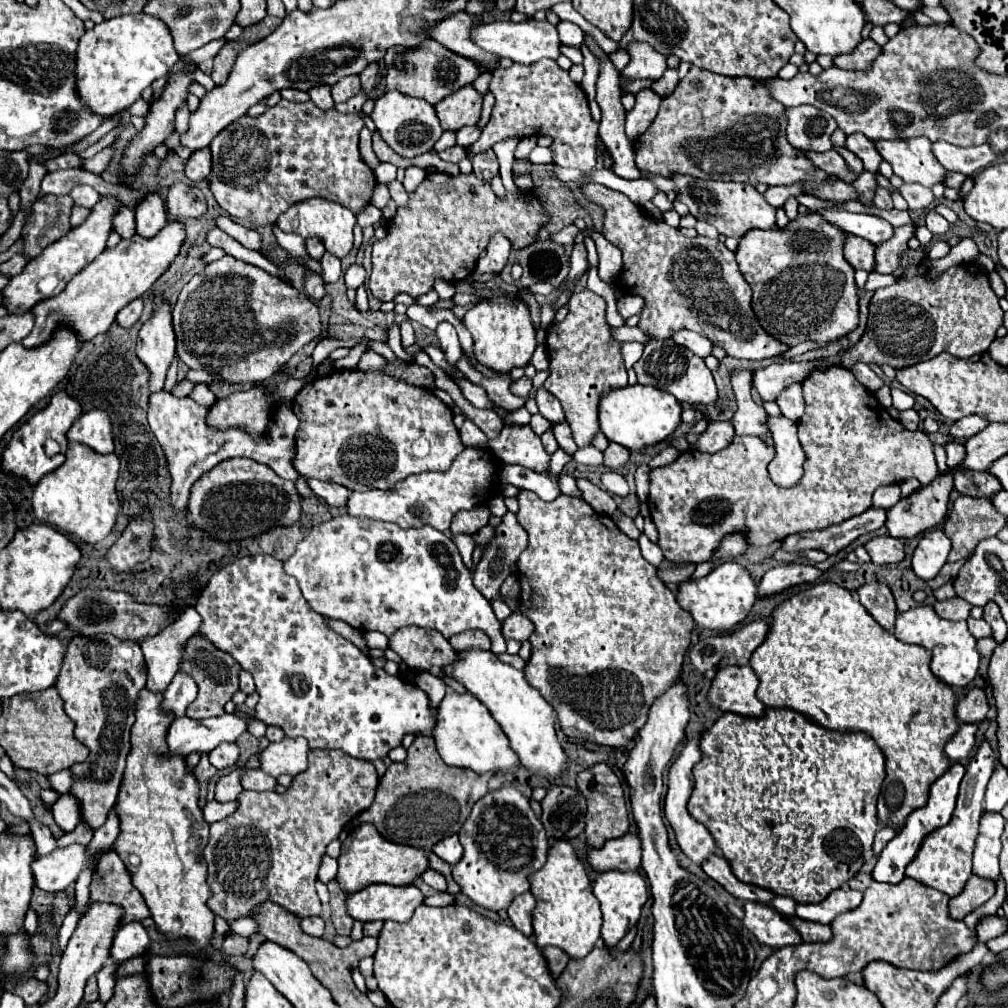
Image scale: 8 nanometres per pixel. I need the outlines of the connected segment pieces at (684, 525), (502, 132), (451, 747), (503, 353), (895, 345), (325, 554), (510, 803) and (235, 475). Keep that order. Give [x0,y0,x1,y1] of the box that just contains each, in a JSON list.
[[648,367,938,563],[468,59,598,171],[432,691,520,773],[462,295,538,375],[842,263,1004,369],[284,515,506,655],[452,787,546,911],[188,459,300,541]]

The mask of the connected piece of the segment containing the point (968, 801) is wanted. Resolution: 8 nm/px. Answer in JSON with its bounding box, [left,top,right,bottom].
[906,739,994,897]

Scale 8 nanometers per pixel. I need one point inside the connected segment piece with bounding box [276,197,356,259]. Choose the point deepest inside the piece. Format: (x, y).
(331, 223)

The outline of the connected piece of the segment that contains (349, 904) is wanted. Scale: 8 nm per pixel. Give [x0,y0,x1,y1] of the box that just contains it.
[346,885,422,923]

